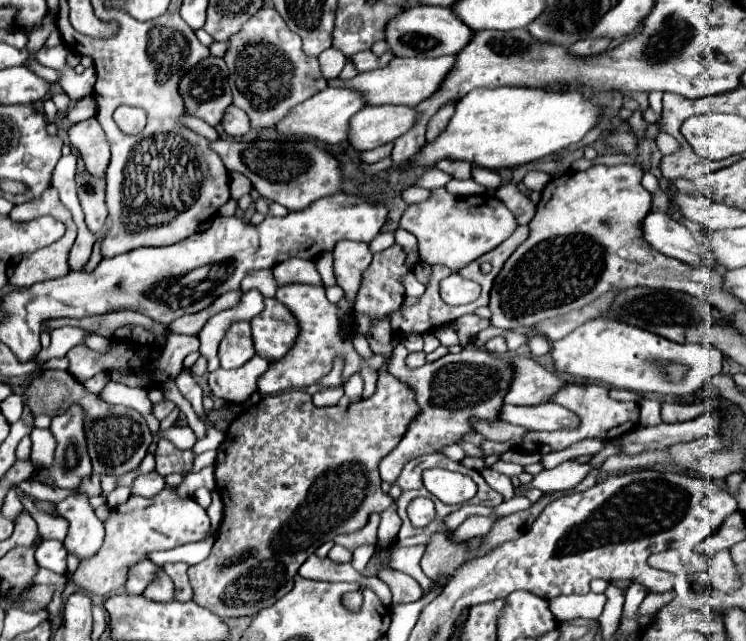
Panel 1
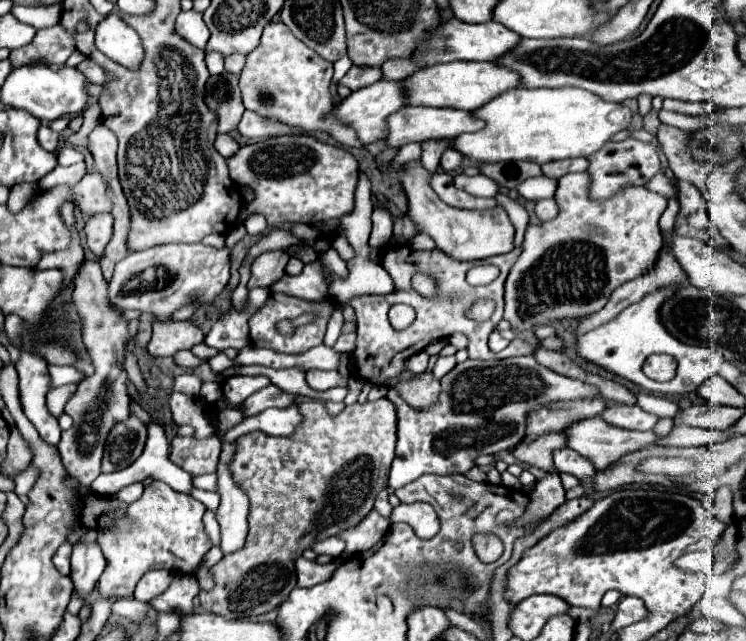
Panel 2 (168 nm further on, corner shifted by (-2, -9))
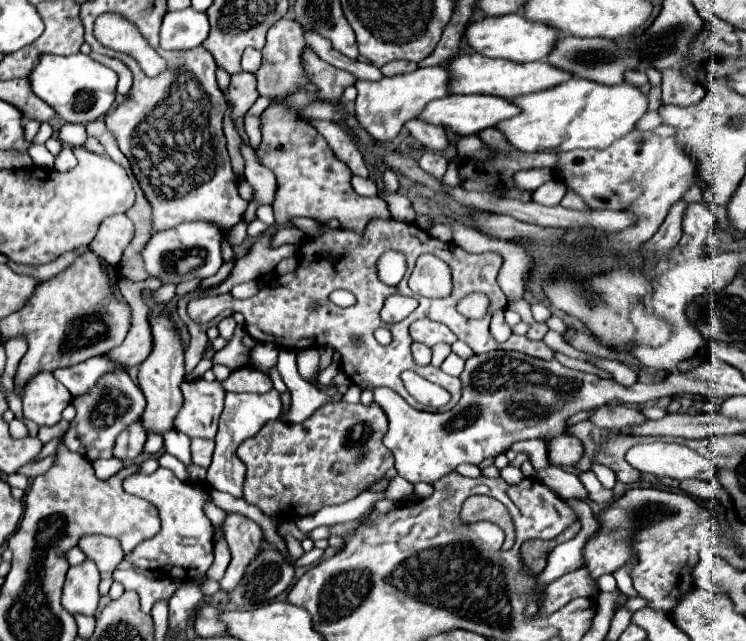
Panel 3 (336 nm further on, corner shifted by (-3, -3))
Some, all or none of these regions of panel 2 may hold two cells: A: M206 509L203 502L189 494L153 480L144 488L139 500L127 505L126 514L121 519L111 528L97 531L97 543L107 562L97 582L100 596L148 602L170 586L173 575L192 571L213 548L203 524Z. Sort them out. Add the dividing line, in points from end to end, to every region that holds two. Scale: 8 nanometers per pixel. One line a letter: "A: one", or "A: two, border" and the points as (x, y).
A: two, border (173, 574), (168, 569), (162, 568), (146, 571), (137, 581), (132, 597)

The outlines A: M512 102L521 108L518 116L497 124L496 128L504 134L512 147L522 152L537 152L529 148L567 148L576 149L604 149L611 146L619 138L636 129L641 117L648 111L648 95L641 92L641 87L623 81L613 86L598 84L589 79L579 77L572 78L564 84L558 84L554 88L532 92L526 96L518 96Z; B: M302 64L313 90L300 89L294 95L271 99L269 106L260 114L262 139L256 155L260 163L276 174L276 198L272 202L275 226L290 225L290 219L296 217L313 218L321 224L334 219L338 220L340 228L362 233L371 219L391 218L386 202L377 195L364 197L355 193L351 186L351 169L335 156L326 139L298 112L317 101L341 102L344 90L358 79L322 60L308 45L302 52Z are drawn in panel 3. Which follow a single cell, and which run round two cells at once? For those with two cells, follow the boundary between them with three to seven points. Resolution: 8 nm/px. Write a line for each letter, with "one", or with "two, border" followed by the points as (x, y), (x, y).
A: one
B: one

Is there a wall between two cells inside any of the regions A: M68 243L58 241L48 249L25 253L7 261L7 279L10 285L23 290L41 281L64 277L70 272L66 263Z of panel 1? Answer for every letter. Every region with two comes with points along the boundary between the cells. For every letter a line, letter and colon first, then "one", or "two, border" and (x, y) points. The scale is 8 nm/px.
A: one

